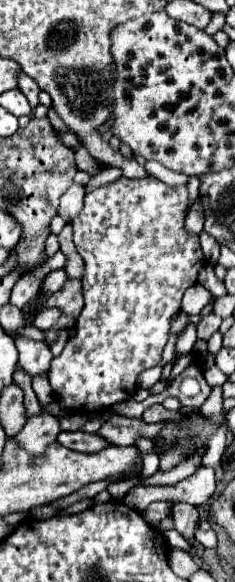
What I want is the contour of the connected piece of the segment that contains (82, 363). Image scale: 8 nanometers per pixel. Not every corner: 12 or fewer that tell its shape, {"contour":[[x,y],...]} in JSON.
{"contour":[[121,177],[71,221],[85,307],[55,399],[131,399],[207,263],[187,185]]}

